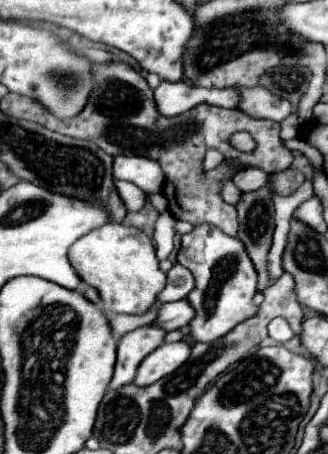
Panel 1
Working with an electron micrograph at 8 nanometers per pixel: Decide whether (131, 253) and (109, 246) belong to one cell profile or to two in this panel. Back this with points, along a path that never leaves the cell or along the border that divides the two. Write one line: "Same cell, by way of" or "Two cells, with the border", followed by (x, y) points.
Same cell, by way of (120, 248)

